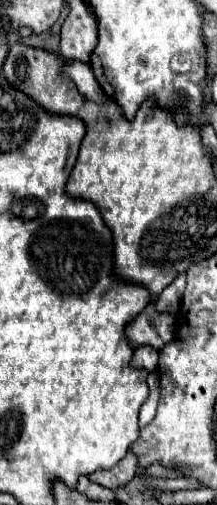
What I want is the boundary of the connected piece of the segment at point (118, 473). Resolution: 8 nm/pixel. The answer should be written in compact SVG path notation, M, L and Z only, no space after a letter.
M129 451L121 463L117 463L117 467L111 467L111 469L103 469L103 471L95 471L89 475L89 479L97 485L103 485L107 489L115 489L115 487L121 487L121 485L127 485L135 473L137 473L137 455L133 451Z

